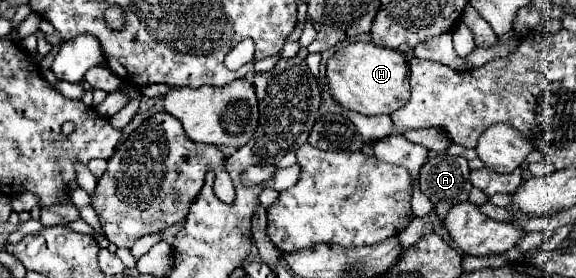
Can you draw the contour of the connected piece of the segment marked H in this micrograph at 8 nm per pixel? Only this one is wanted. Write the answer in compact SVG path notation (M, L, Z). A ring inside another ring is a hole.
M354 42L330 56L326 64L326 80L338 104L366 116L392 114L410 98L406 56L400 50L382 48L374 42Z

